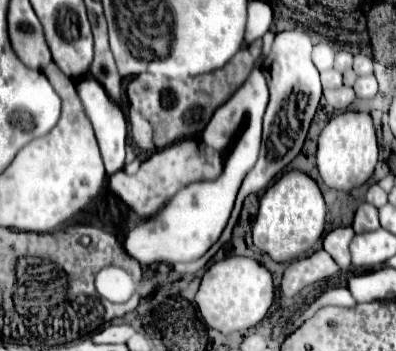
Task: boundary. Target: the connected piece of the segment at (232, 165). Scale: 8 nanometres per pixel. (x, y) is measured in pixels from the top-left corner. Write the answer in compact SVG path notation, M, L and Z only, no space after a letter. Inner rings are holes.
M255 67L249 75L249 79L239 87L241 99L249 101L247 111L247 125L233 145L223 173L213 181L197 181L189 187L181 189L155 217L139 223L135 229L131 229L123 241L125 251L137 259L143 267L151 267L157 263L177 263L177 261L193 261L199 259L209 251L209 247L219 239L221 231L225 229L225 223L229 221L237 191L241 187L243 177L249 173L249 169L255 165L259 156L259 145L262 141L263 113L269 101L267 81L259 67Z

